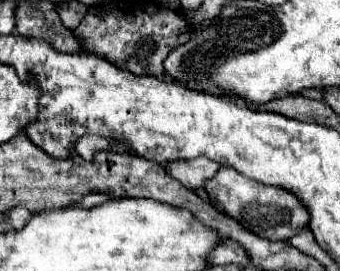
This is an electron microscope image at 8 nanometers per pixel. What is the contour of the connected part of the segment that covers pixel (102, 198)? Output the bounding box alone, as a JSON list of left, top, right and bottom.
[79,193,109,207]

